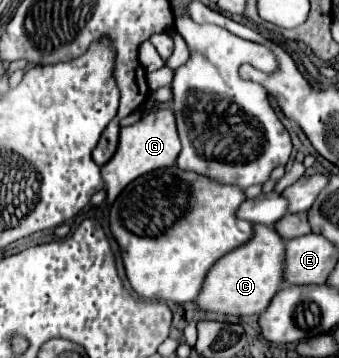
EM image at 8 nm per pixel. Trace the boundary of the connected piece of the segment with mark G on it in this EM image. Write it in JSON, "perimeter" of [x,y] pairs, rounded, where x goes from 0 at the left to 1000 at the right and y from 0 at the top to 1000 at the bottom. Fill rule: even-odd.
{"perimeter":[[[501,293],[454,299],[437,316],[419,321],[419,332],[383,355],[354,360],[354,399],[336,427],[336,439],[301,466],[301,494],[313,511],[313,539],[319,539],[319,567],[330,567],[354,534],[389,511],[401,494],[472,472],[472,466],[501,466],[519,455],[519,439],[531,427],[531,388],[519,372],[519,327],[513,304]]]}

